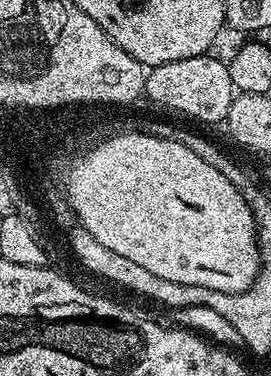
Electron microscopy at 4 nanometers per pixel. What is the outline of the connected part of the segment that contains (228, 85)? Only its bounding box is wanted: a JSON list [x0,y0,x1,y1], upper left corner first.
[144,54,235,123]

